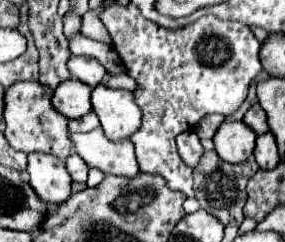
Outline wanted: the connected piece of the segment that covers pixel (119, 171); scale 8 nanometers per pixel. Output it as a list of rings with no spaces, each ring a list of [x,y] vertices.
[[[100,127],[90,133],[76,133],[74,145],[86,165],[100,169],[104,175],[132,179],[140,173],[140,167],[136,165],[134,145],[130,141],[108,141]]]

